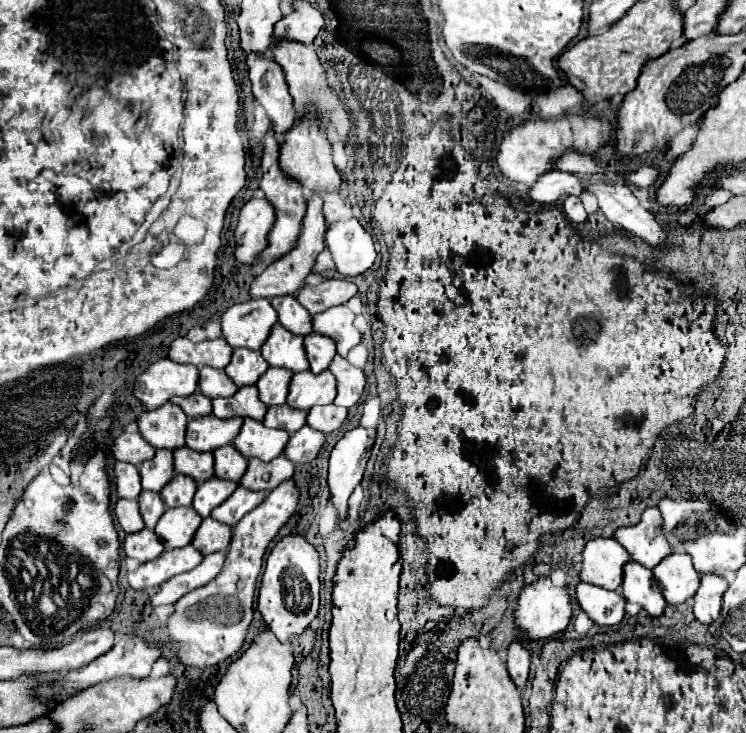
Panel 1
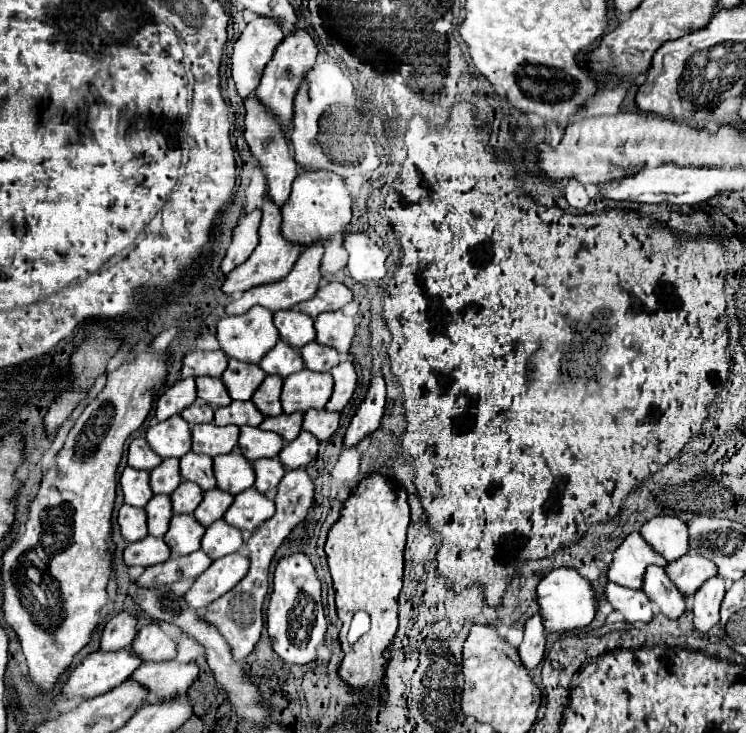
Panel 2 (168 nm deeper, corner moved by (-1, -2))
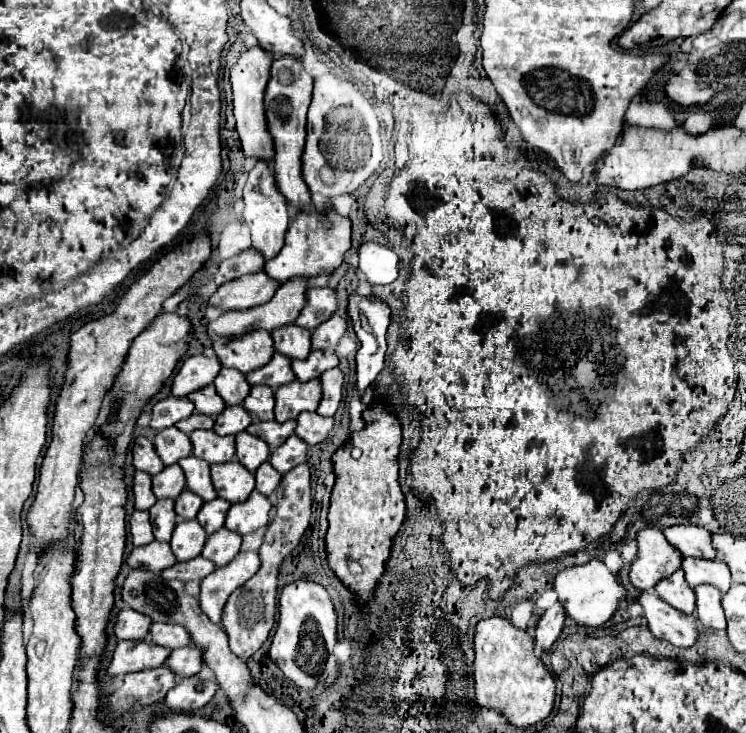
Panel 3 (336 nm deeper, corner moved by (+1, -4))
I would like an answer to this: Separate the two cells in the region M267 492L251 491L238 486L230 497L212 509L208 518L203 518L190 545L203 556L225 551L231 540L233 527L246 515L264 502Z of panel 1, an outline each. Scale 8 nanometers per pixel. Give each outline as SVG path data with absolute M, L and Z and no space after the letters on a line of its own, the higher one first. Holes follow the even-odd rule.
M238 486L226 501L212 509L209 517L215 521L220 521L220 523L230 525L230 527L235 527L246 513L264 502L266 496L267 492L251 491Z
M212 517L203 518L190 545L202 553L203 556L225 551L231 540L233 527L215 521Z

